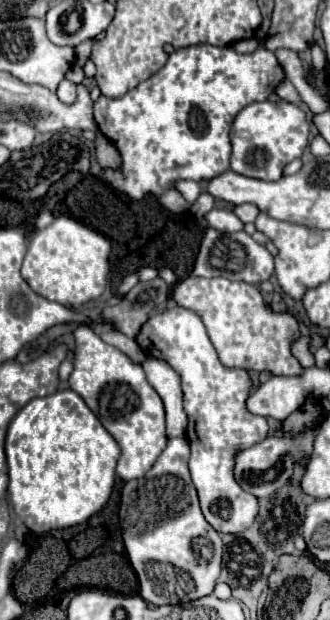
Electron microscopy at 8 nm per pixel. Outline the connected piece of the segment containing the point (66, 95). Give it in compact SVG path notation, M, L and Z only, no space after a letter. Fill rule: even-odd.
M62 80L60 86L58 86L58 90L56 90L56 94L58 94L60 102L74 104L76 102L76 84L70 82L70 80Z

